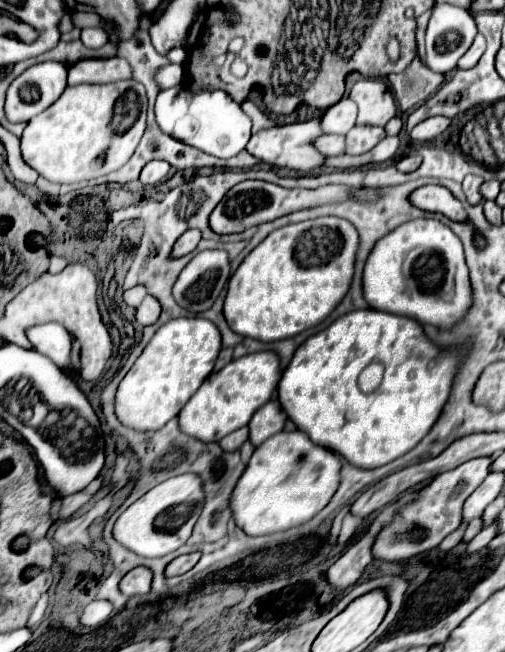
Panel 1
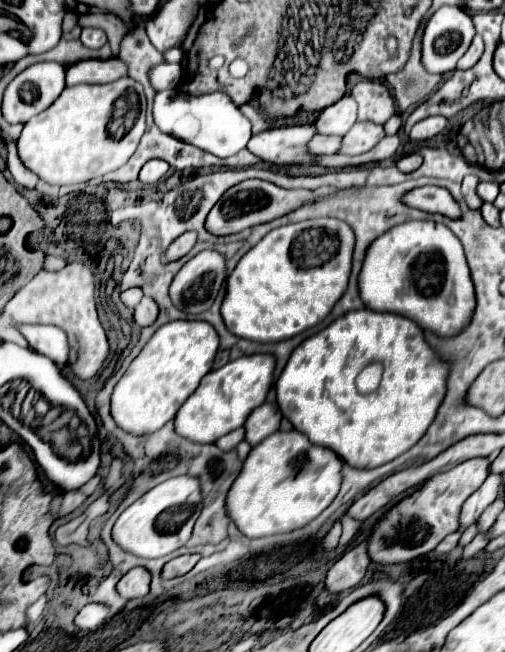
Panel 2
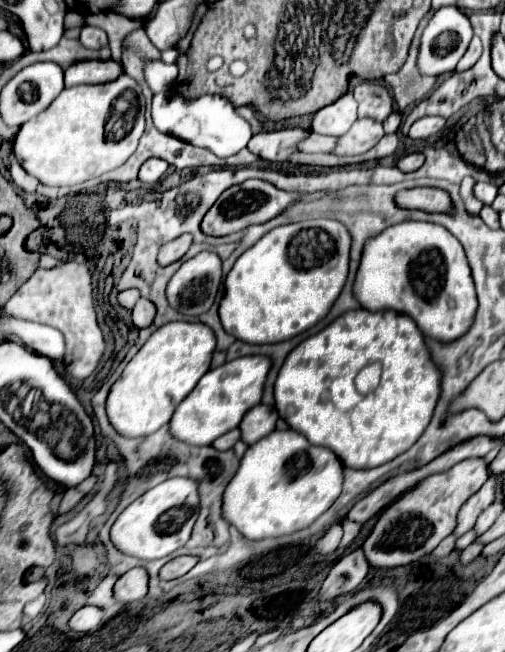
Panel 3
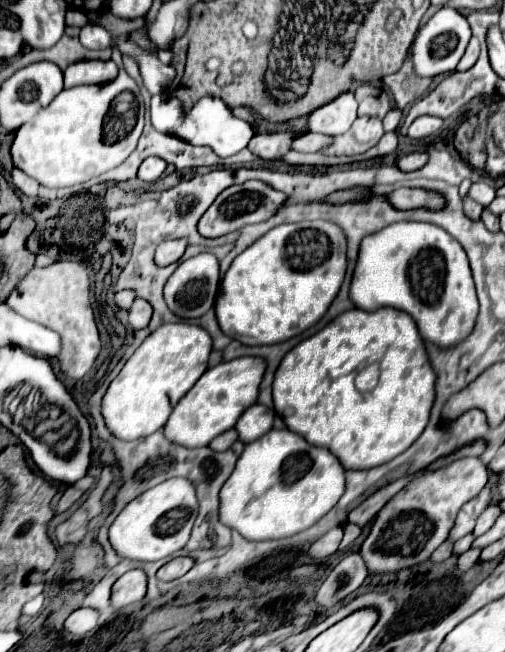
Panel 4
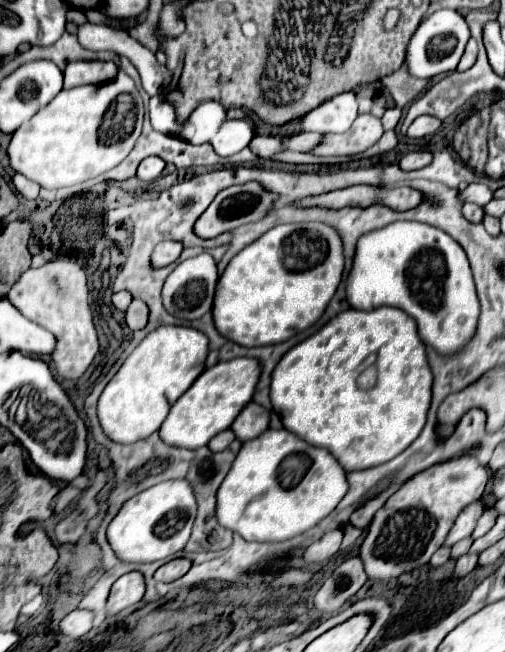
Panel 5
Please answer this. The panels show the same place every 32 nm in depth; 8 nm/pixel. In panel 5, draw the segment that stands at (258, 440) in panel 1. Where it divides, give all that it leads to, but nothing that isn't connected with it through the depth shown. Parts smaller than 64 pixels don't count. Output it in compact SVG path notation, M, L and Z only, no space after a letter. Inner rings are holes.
M256 402L248 404L244 408L244 412L240 412L236 422L232 424L232 430L236 432L236 438L240 442L254 440L264 430L268 430L268 410L262 408L260 404L256 404Z

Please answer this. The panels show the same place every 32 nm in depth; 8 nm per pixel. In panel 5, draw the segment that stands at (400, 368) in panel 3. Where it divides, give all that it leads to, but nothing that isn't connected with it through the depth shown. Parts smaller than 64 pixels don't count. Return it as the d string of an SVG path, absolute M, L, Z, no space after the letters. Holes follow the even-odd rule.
M388 306L372 312L350 308L282 356L272 372L270 400L274 410L282 414L286 430L308 440L312 446L326 448L340 460L346 472L352 472L392 460L418 438L432 402L432 380L424 342L416 332L416 322L406 312ZM372 364L378 364L378 384L370 390L360 390L356 378Z

